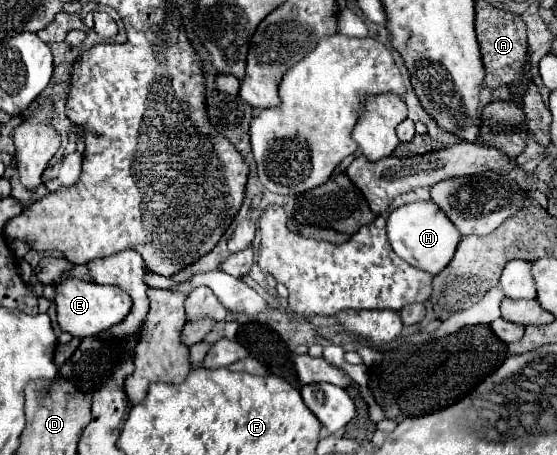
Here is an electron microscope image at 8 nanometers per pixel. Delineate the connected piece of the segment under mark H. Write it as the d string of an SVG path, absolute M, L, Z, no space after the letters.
M418 201L400 205L388 215L386 223L388 241L398 257L402 257L406 263L410 263L416 269L424 269L432 275L438 275L454 257L454 251L462 239L462 233L450 223L446 213L432 201Z

